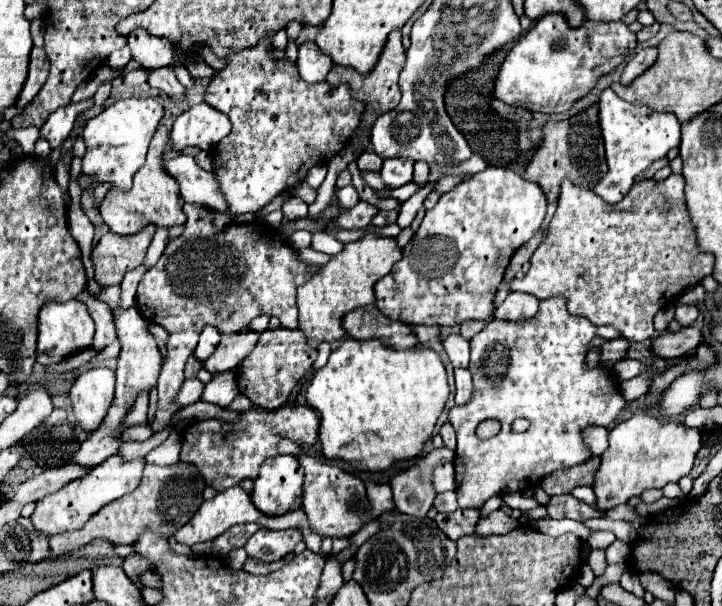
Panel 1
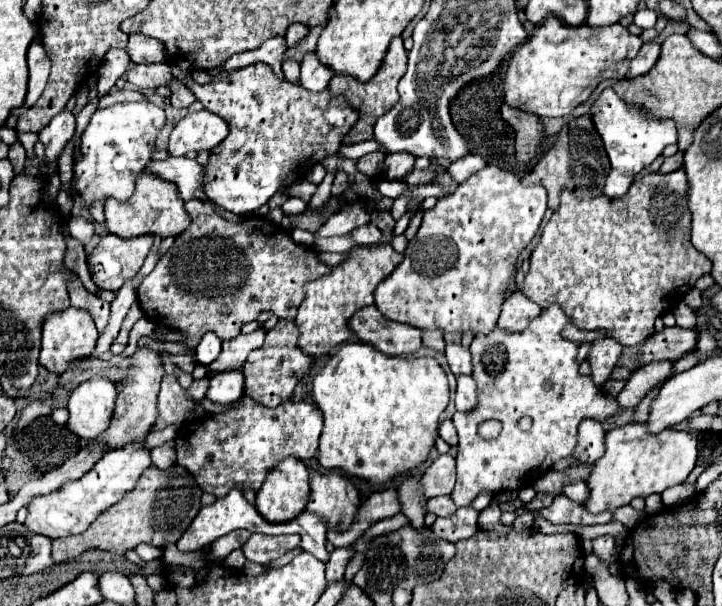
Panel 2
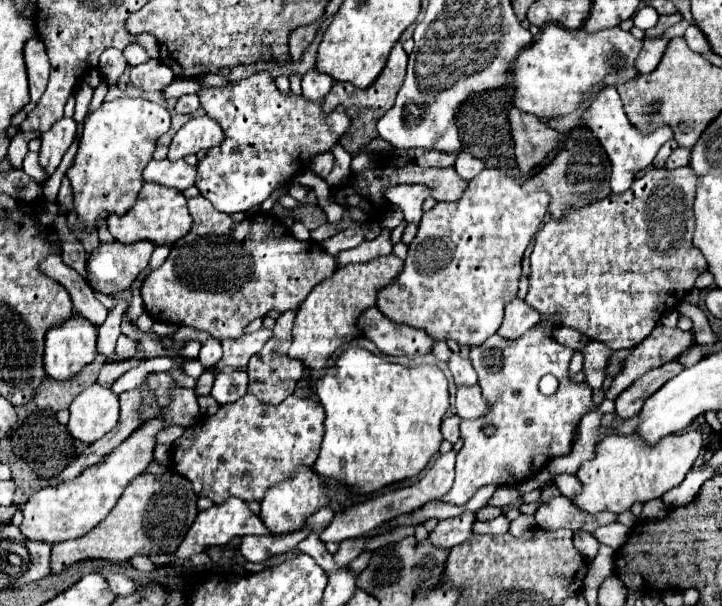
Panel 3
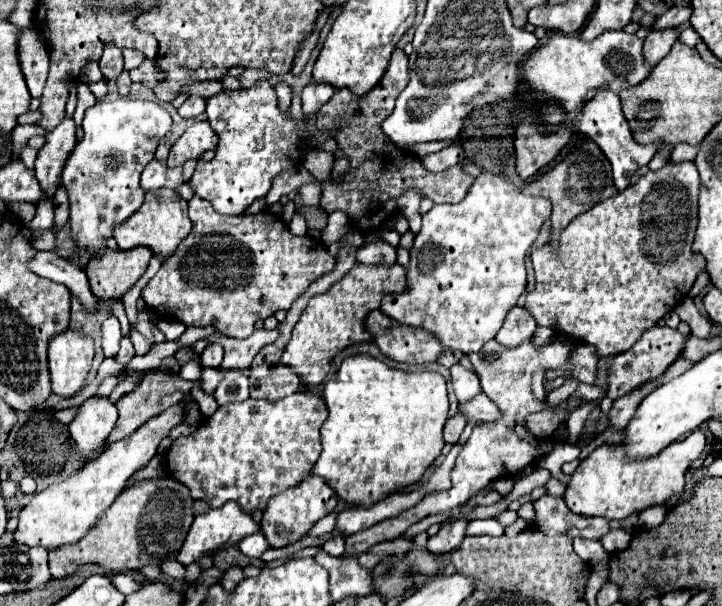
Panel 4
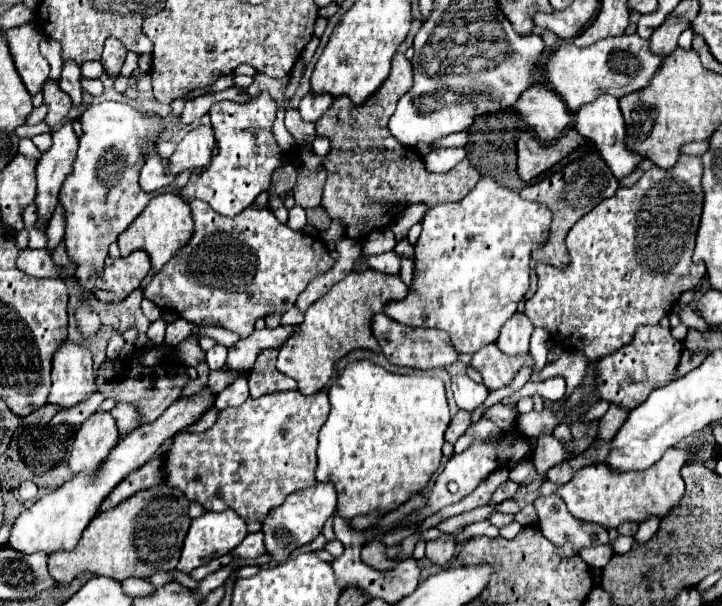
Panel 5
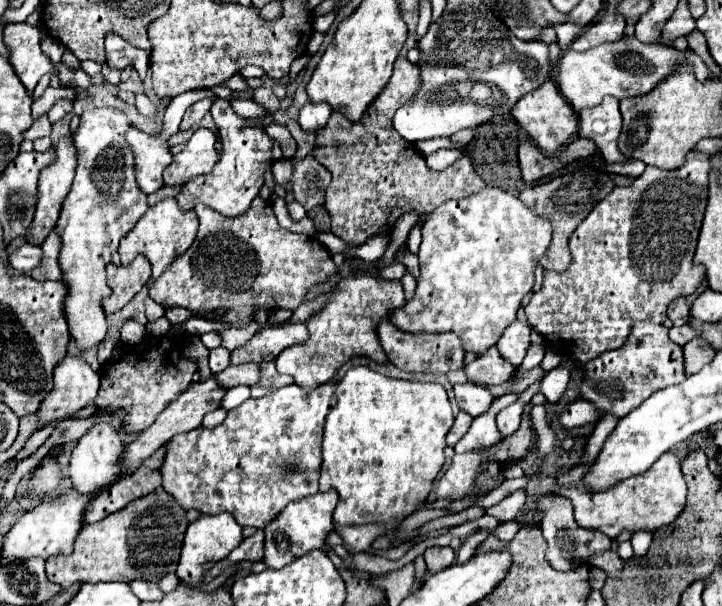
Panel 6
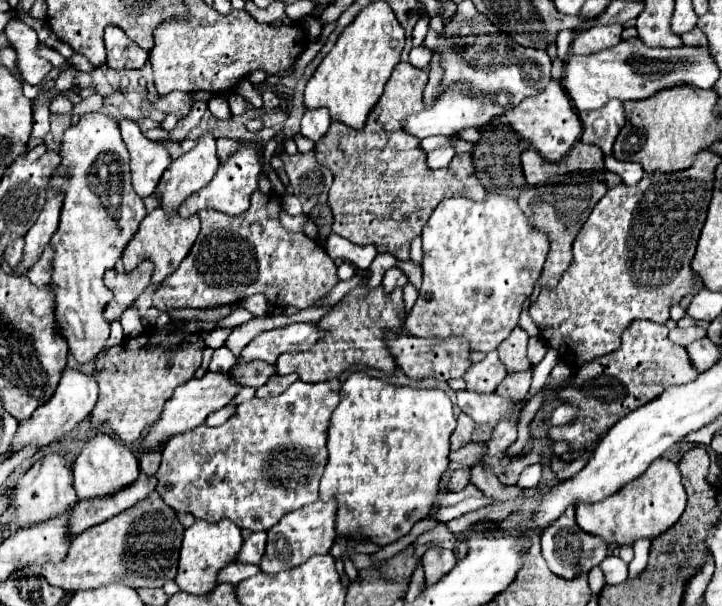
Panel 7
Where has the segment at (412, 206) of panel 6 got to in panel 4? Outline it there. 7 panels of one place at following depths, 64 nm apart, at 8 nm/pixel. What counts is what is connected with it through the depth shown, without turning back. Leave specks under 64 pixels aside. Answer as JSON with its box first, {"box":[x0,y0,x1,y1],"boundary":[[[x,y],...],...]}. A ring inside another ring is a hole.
{"box":[318,48,474,232],"boundary":[[[396,48],[392,52],[392,60],[388,64],[388,70],[384,72],[382,80],[364,96],[354,96],[348,88],[336,88],[334,96],[320,108],[318,112],[318,128],[336,128],[340,124],[340,130],[334,134],[340,150],[350,160],[350,170],[340,180],[326,180],[326,188],[322,192],[320,206],[328,212],[342,210],[348,214],[352,226],[362,232],[370,232],[390,218],[396,216],[396,198],[406,188],[418,188],[422,196],[428,196],[434,202],[460,202],[468,188],[474,182],[474,176],[466,174],[460,166],[452,166],[444,172],[428,172],[422,168],[420,160],[414,158],[406,150],[398,150],[382,132],[380,124],[382,120],[392,112],[394,100],[408,84],[408,56],[404,50]]]}

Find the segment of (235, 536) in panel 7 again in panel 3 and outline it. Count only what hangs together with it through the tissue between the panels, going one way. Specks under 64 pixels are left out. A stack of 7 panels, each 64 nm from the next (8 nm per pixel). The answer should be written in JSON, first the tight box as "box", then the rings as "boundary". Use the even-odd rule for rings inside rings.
{"box":[176,496,272,560],"boundary":[[[230,496],[226,502],[214,504],[212,508],[202,510],[202,512],[196,516],[194,524],[190,526],[190,530],[188,530],[188,534],[184,536],[182,544],[178,546],[176,556],[178,556],[180,560],[184,560],[184,558],[190,558],[190,556],[194,556],[194,554],[198,554],[198,552],[204,552],[204,550],[210,548],[210,546],[226,544],[232,536],[246,536],[246,534],[268,534],[268,536],[270,536],[272,532],[268,532],[268,528],[264,526],[264,522],[246,506],[244,500],[240,500],[240,498],[236,498],[236,496]]]}

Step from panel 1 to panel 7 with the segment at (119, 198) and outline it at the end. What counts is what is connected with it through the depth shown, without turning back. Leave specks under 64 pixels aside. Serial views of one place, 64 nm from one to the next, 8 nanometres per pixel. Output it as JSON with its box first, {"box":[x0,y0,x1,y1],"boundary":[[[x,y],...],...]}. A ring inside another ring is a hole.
{"box":[122,206,200,286],"boundary":[[[158,206],[150,214],[146,214],[146,218],[140,222],[138,232],[132,236],[132,240],[124,248],[124,254],[122,254],[124,268],[126,270],[132,270],[142,260],[154,262],[152,282],[158,286],[168,274],[172,274],[178,268],[178,264],[190,252],[190,248],[192,248],[198,232],[200,232],[200,220],[198,220],[196,214],[190,216],[190,218],[182,218],[182,216],[178,216],[178,212],[168,214],[164,208]]]}

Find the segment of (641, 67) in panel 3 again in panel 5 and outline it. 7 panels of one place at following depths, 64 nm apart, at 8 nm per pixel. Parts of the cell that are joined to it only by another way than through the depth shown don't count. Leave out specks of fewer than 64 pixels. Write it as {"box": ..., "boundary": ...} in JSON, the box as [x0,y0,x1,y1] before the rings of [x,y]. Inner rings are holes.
{"box":[650,20,690,56],"boundary":[[[666,20],[660,28],[654,30],[654,34],[650,36],[650,52],[656,56],[668,56],[676,44],[678,44],[678,36],[690,28],[690,22],[686,20]]]}

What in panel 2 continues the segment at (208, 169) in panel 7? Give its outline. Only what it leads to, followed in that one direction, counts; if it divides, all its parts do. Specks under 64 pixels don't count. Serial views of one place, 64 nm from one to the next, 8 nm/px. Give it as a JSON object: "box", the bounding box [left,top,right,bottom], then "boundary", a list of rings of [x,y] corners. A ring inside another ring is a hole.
{"box":[170,108,228,156],"boundary":[[[202,108],[184,116],[170,134],[170,156],[184,156],[190,150],[212,150],[228,136],[228,124],[214,112]]]}

